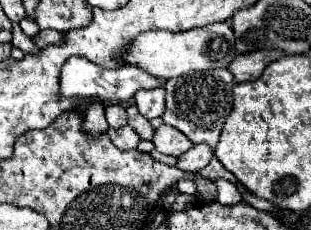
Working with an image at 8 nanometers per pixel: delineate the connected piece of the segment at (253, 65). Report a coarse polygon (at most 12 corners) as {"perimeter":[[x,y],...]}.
{"perimeter":[[281,50],[241,54],[229,64],[237,84],[261,76]]}

